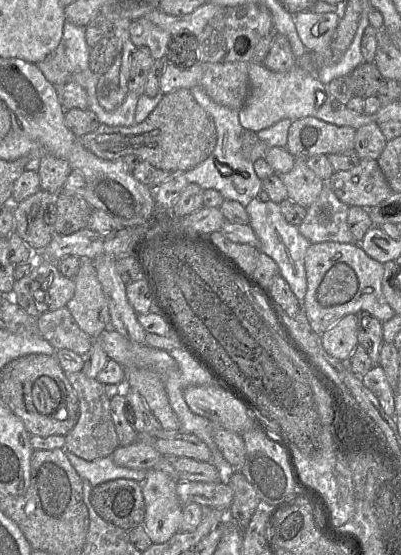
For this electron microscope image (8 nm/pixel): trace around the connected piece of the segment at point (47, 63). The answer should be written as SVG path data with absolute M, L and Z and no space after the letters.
M66 20L58 47L40 62L45 78L58 88L64 85L70 76L89 68L90 50L85 27Z

